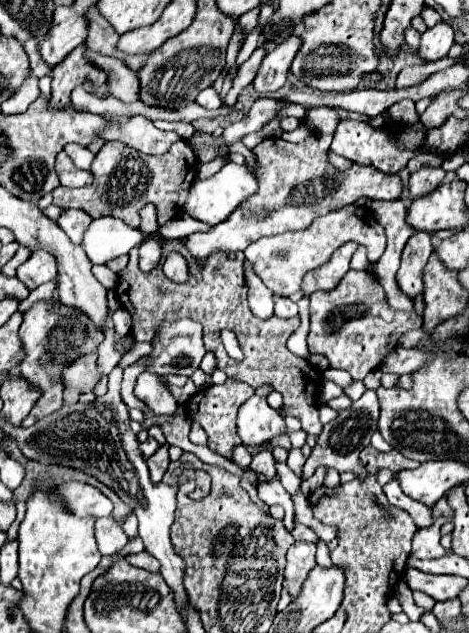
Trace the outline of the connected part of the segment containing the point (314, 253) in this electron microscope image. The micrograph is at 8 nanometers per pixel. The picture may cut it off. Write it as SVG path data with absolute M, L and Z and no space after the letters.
M346 205L340 211L332 211L324 217L318 217L304 231L286 231L286 233L280 233L274 237L262 237L262 239L254 241L244 251L244 255L246 255L246 259L250 259L254 263L254 271L260 275L260 279L266 283L266 287L272 293L294 295L302 285L302 277L308 271L324 265L330 259L330 255L346 241L358 241L360 245L366 245L370 261L378 261L386 247L384 229L382 229L382 225L376 223L372 213L358 205Z

